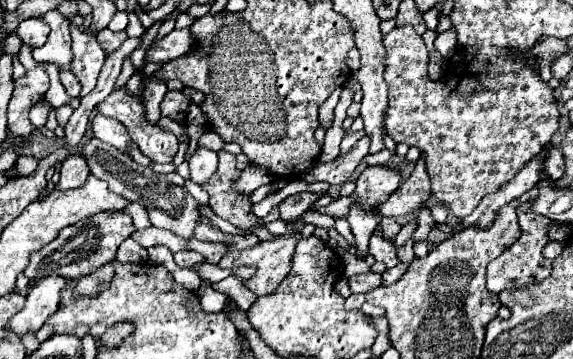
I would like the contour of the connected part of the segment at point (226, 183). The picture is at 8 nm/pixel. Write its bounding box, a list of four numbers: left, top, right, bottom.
[202,151,260,231]

